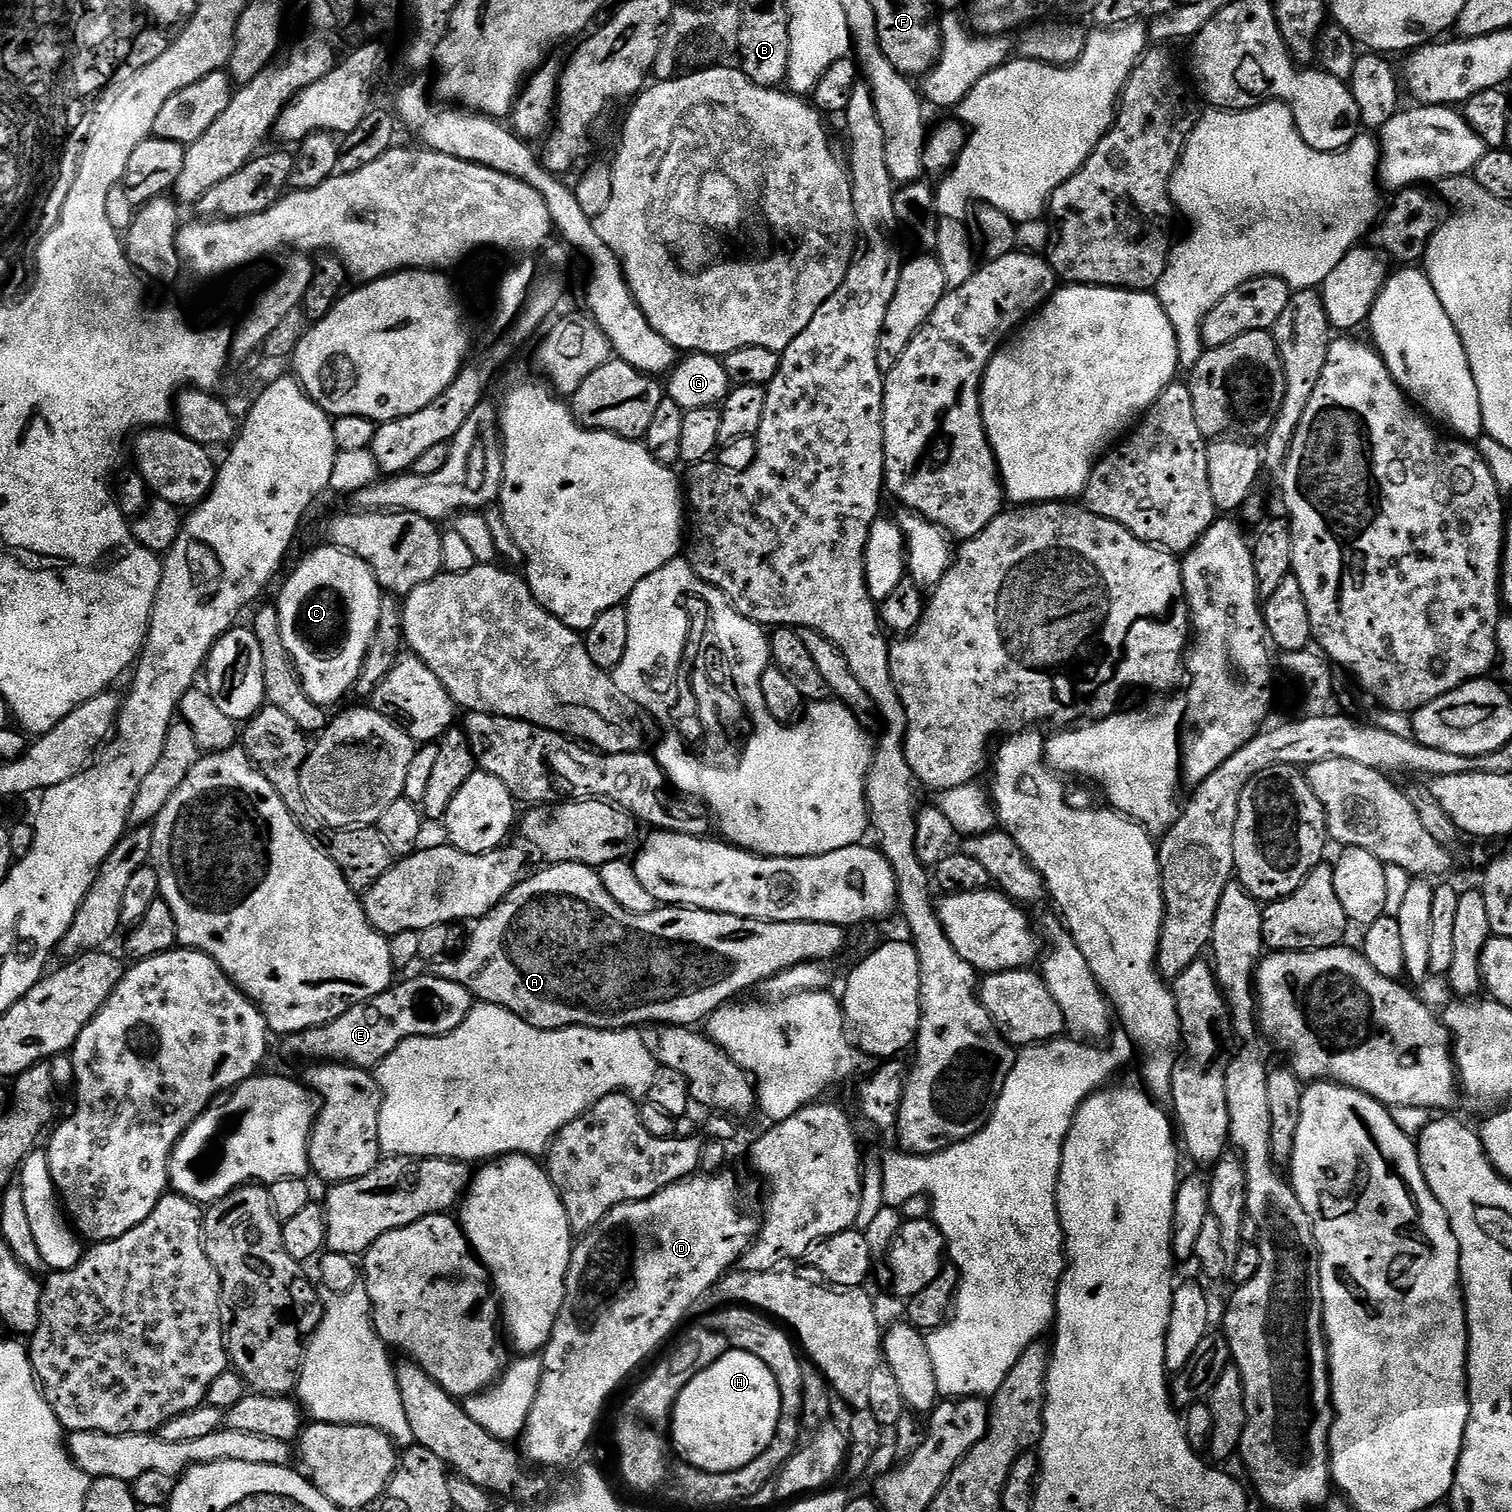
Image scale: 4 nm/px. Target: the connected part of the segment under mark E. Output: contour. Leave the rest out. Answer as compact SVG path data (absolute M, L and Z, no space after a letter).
M435 974L416 976L401 984L400 981L393 983L382 994L360 1004L349 1003L341 1016L340 1013L333 1015L322 1026L285 1035L284 1052L288 1056L301 1056L304 1062L335 1062L372 1070L403 1040L415 1036L445 1036L452 1032L472 1007L474 997L462 985Z

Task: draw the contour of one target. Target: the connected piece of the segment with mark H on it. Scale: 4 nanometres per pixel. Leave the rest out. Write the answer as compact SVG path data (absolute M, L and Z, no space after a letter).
M729 1350L717 1358L709 1368L702 1370L678 1394L672 1407L672 1448L681 1456L689 1468L704 1472L738 1470L754 1461L771 1444L778 1430L781 1402L778 1384L774 1374L760 1358L739 1350Z

